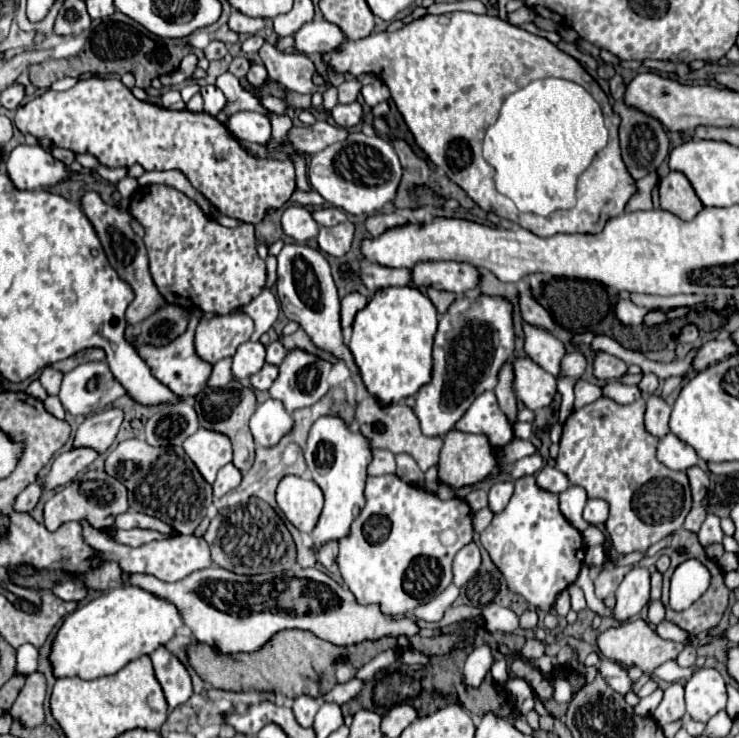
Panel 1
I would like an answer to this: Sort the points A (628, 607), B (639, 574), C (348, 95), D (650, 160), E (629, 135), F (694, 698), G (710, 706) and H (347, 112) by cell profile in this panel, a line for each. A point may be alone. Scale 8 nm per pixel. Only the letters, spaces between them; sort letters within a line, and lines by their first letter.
A B
C
D E
F G
H

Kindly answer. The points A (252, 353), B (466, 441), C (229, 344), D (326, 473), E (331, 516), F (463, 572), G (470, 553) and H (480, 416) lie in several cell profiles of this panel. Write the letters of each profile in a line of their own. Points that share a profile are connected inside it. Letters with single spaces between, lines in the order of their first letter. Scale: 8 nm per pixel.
A
B
C
D E
F G
H

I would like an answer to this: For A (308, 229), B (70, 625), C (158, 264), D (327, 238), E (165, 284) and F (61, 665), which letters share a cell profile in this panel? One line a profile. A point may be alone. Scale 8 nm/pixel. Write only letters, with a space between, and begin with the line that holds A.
A
B F
C E
D

